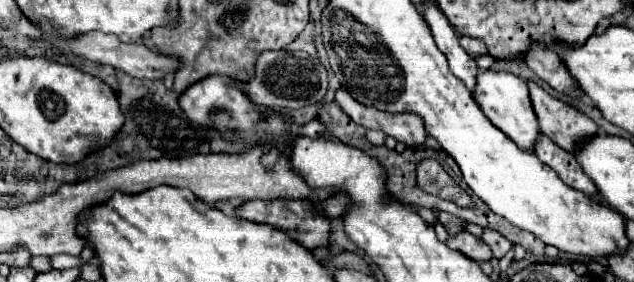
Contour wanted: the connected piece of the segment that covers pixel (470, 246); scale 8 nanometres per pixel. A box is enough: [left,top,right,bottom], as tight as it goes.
[447,231,491,261]

